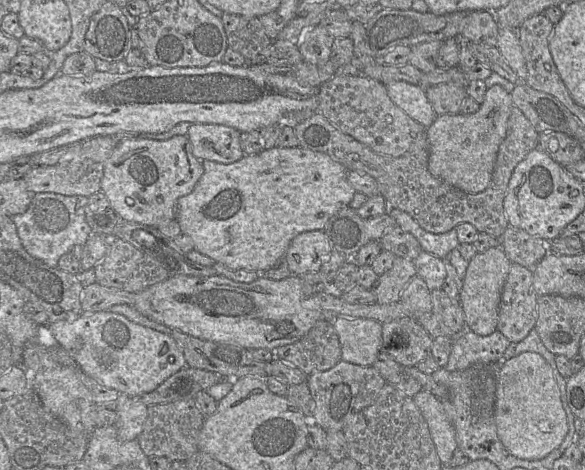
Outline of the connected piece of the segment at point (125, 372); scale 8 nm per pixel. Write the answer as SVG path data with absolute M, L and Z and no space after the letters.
M111 311L81 313L73 321L60 320L46 327L86 375L120 394L136 396L150 393L187 366L182 350L170 335Z

